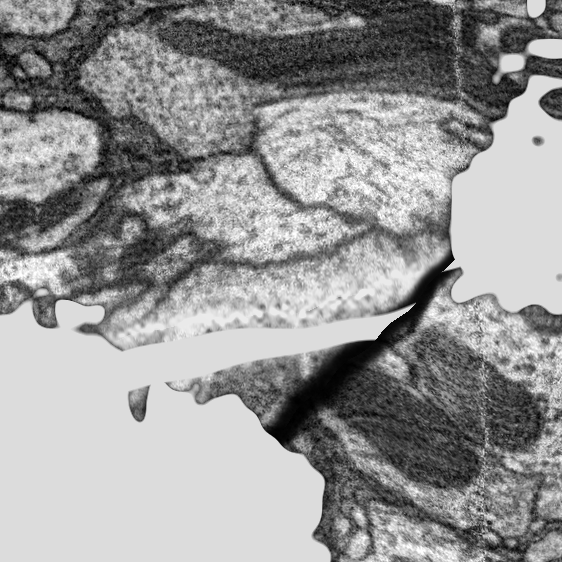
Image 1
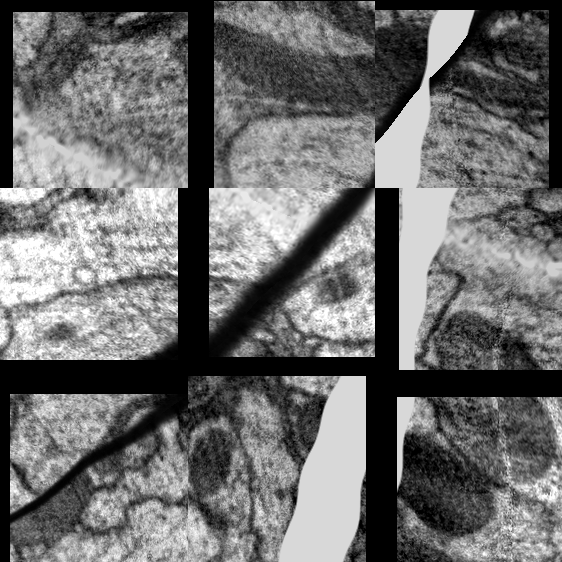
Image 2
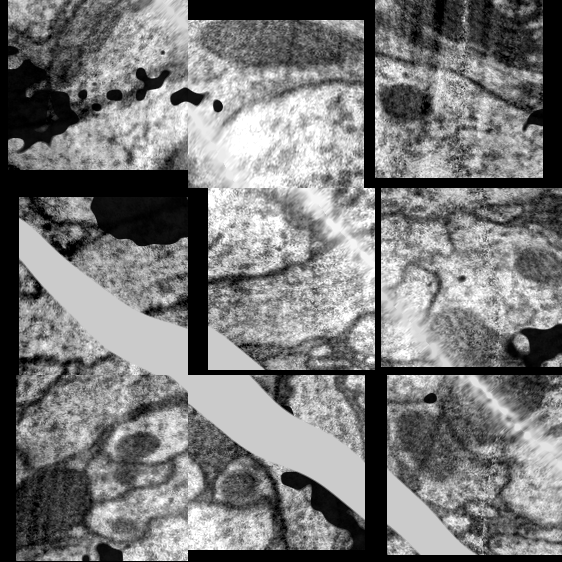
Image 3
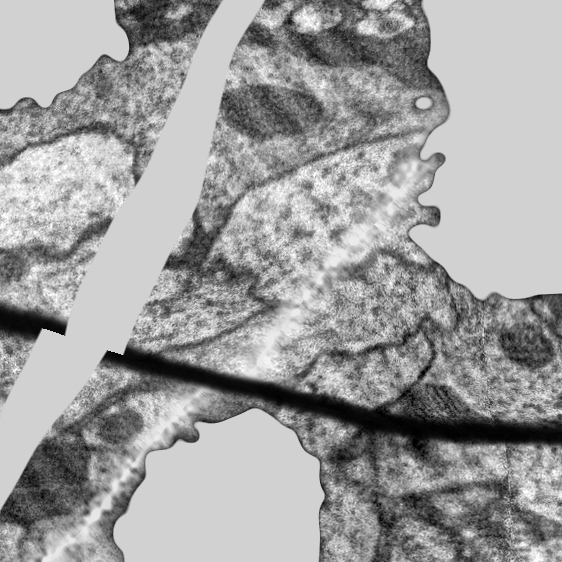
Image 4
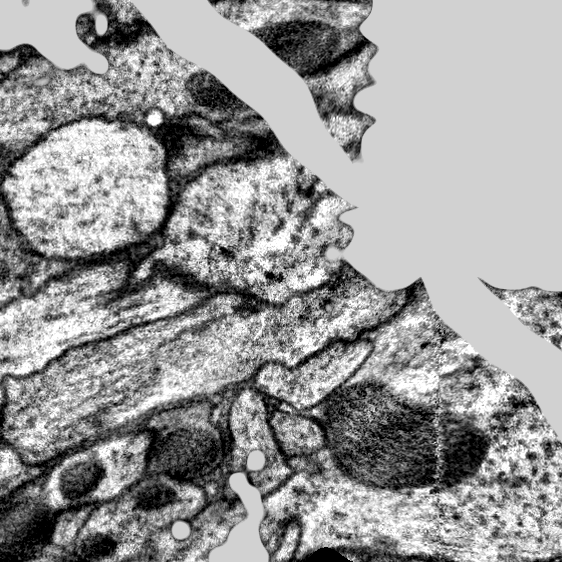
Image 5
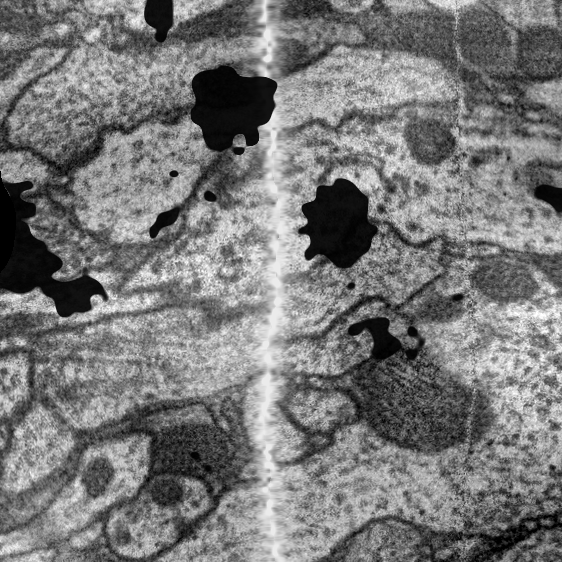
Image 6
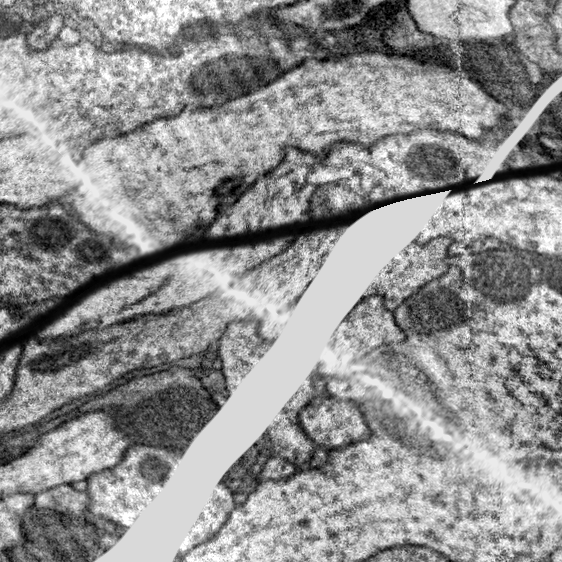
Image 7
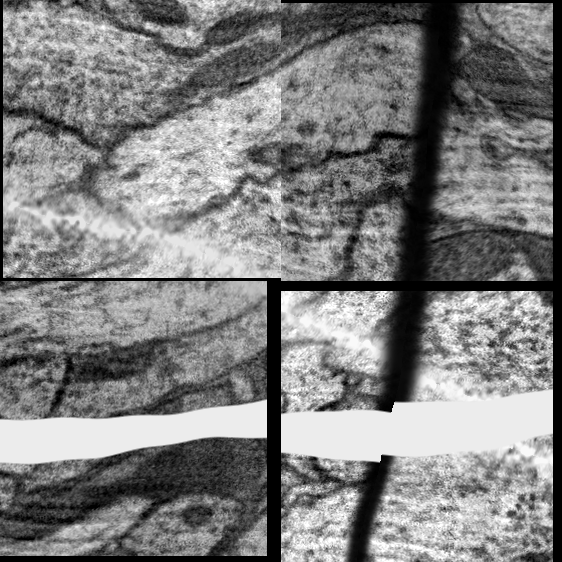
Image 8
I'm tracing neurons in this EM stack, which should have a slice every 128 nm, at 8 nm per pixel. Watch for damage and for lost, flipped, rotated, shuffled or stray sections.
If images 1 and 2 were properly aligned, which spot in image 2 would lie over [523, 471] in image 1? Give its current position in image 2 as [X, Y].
[547, 489]

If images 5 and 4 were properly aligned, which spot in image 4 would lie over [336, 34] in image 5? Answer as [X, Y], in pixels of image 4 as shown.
[315, 106]

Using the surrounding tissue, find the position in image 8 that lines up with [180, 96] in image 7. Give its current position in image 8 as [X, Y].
[204, 80]

